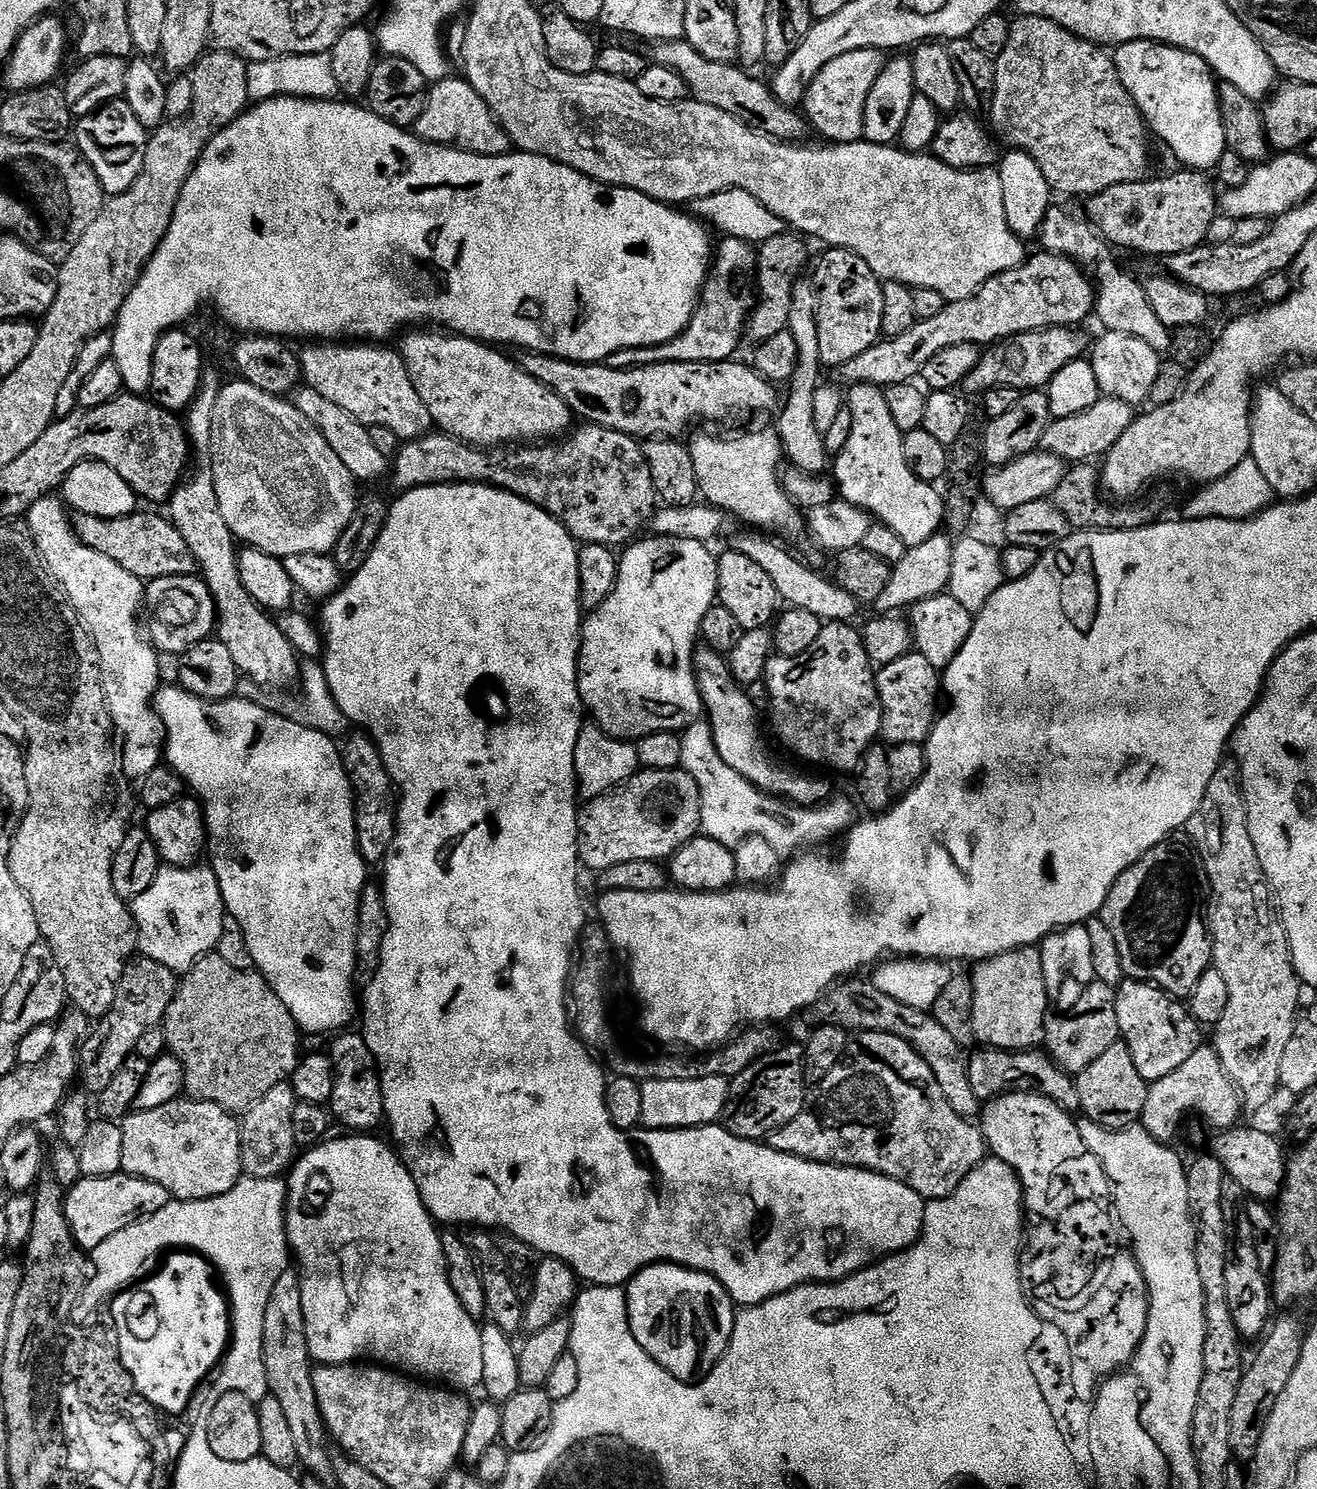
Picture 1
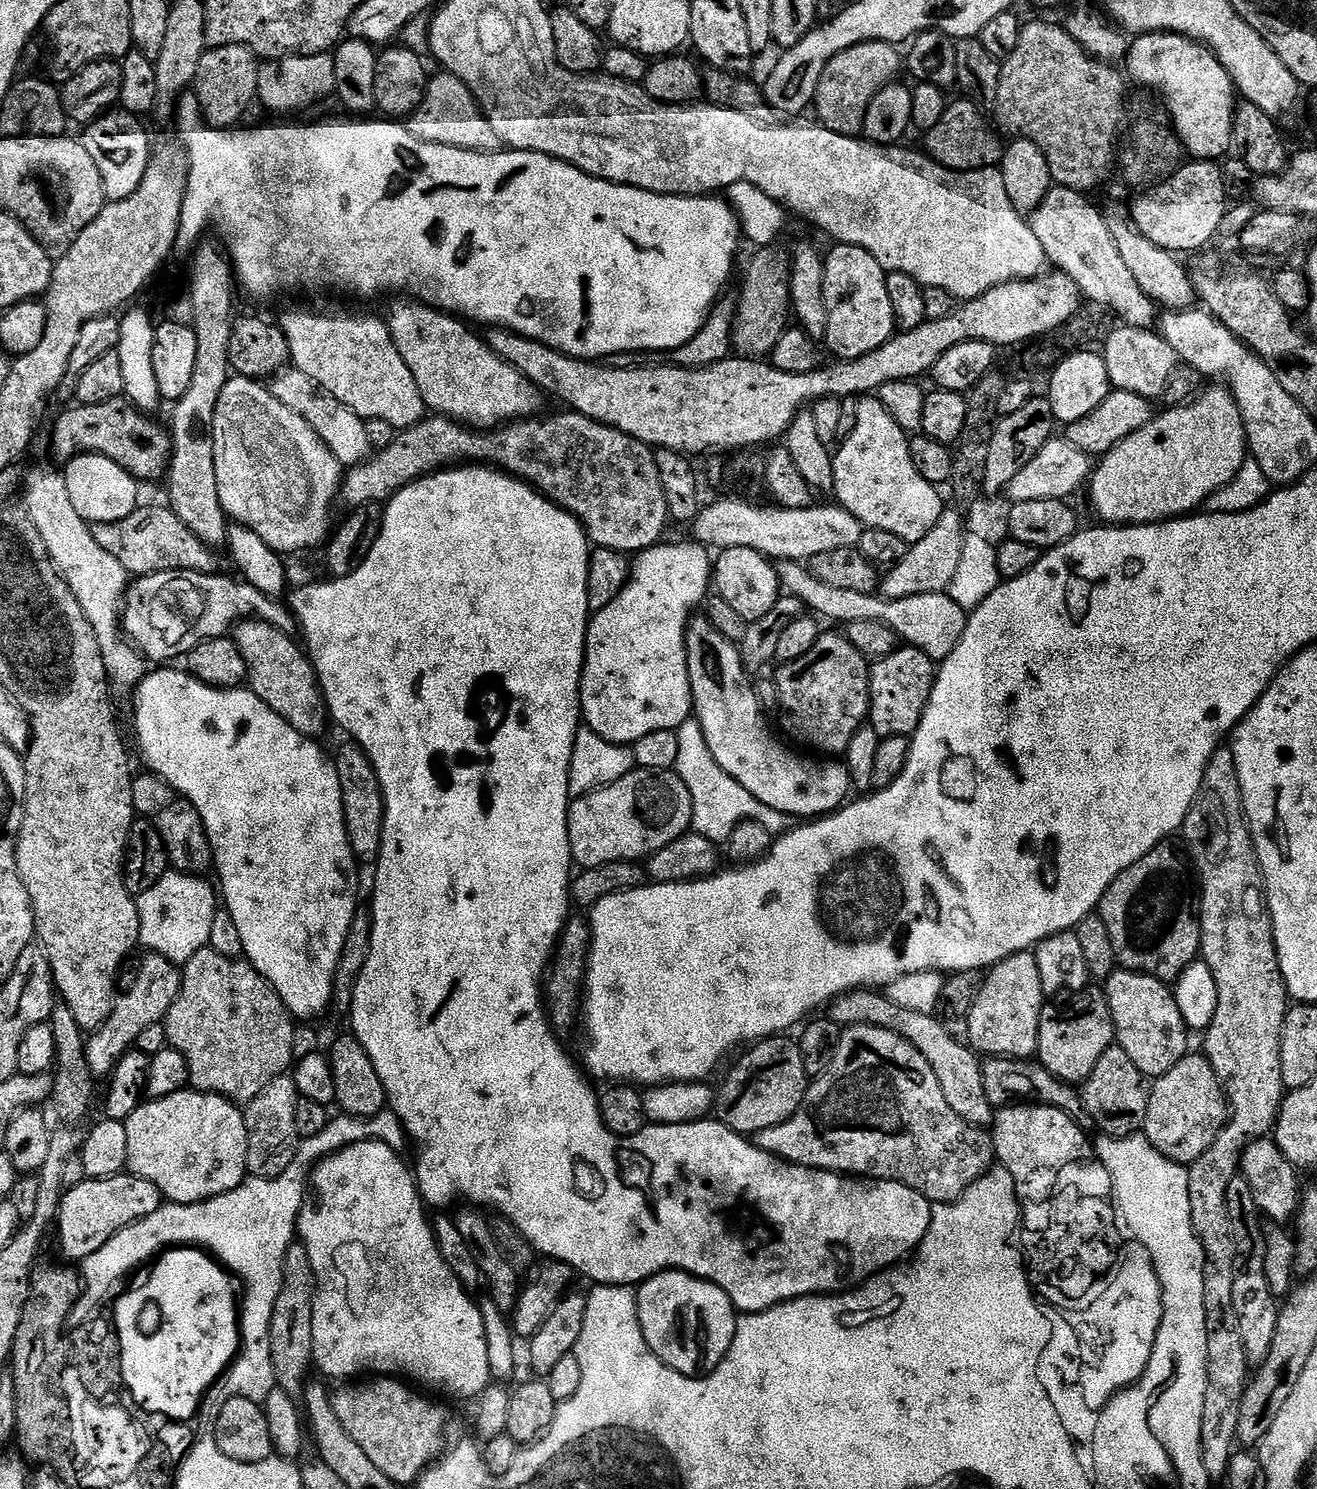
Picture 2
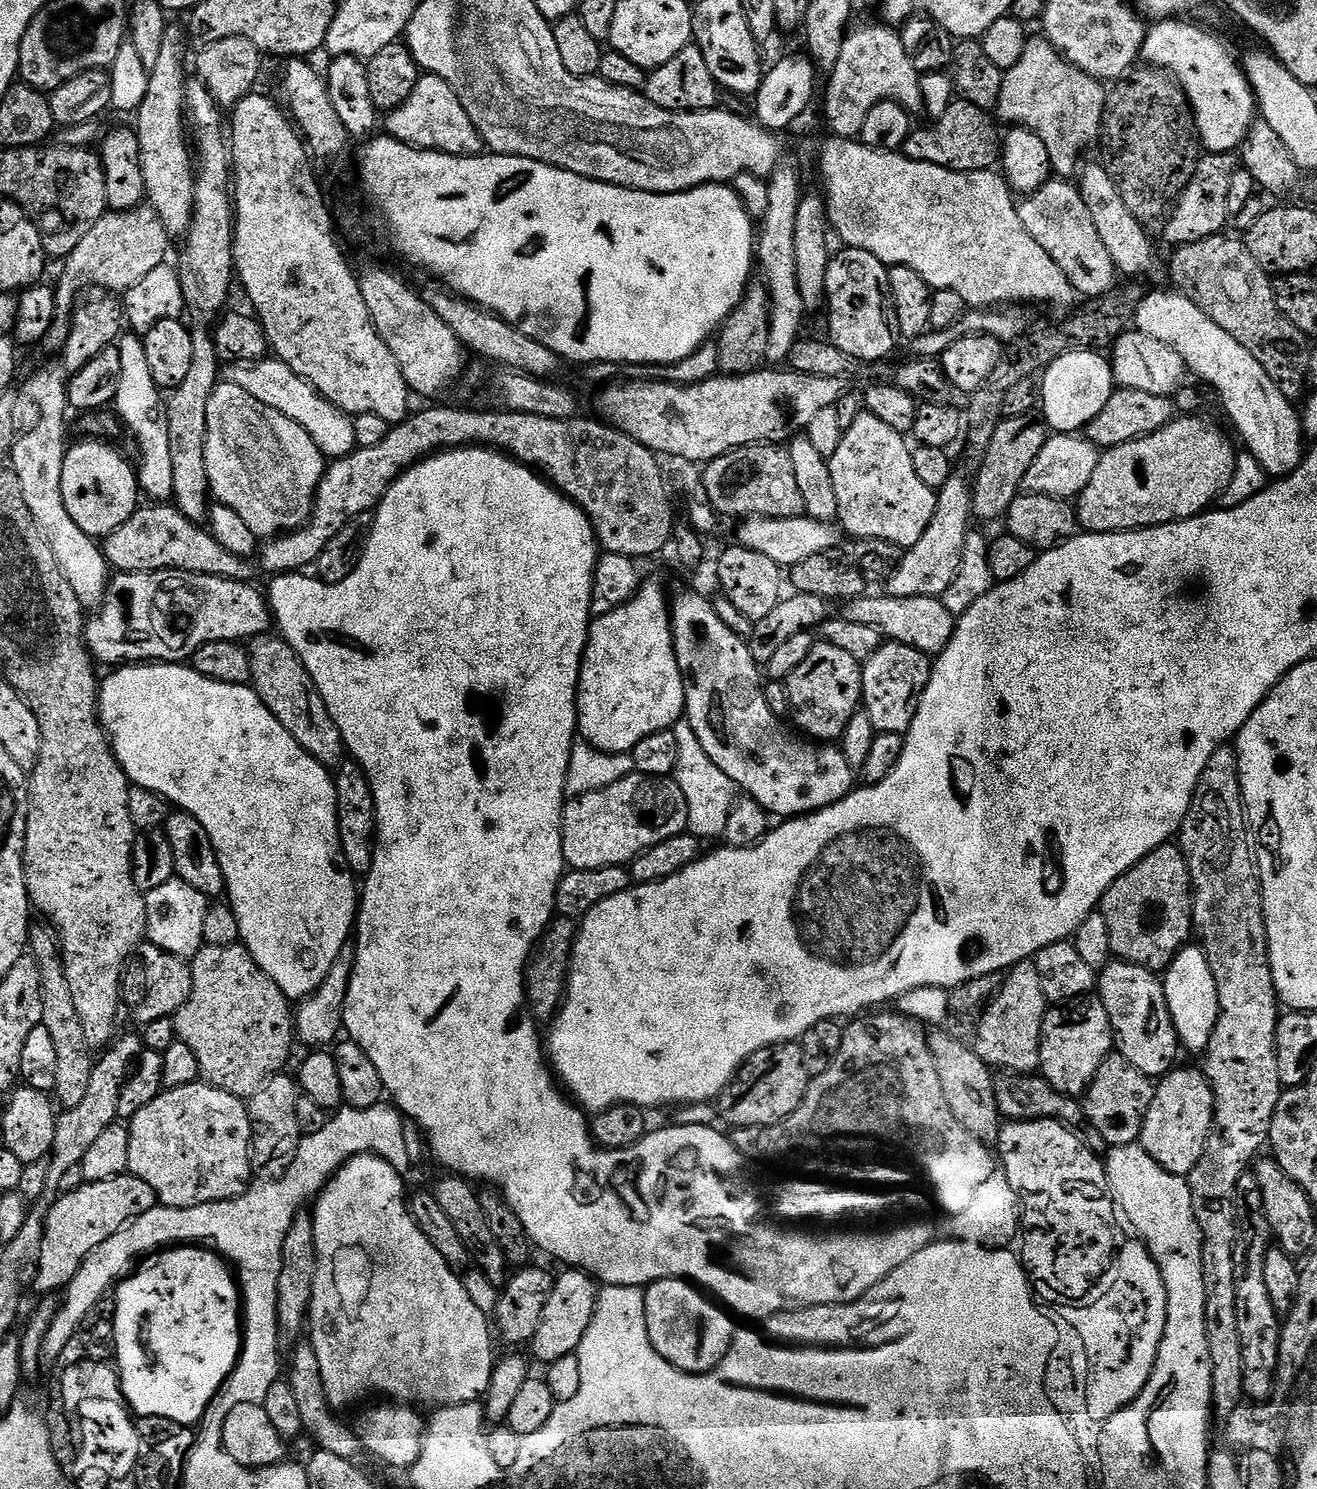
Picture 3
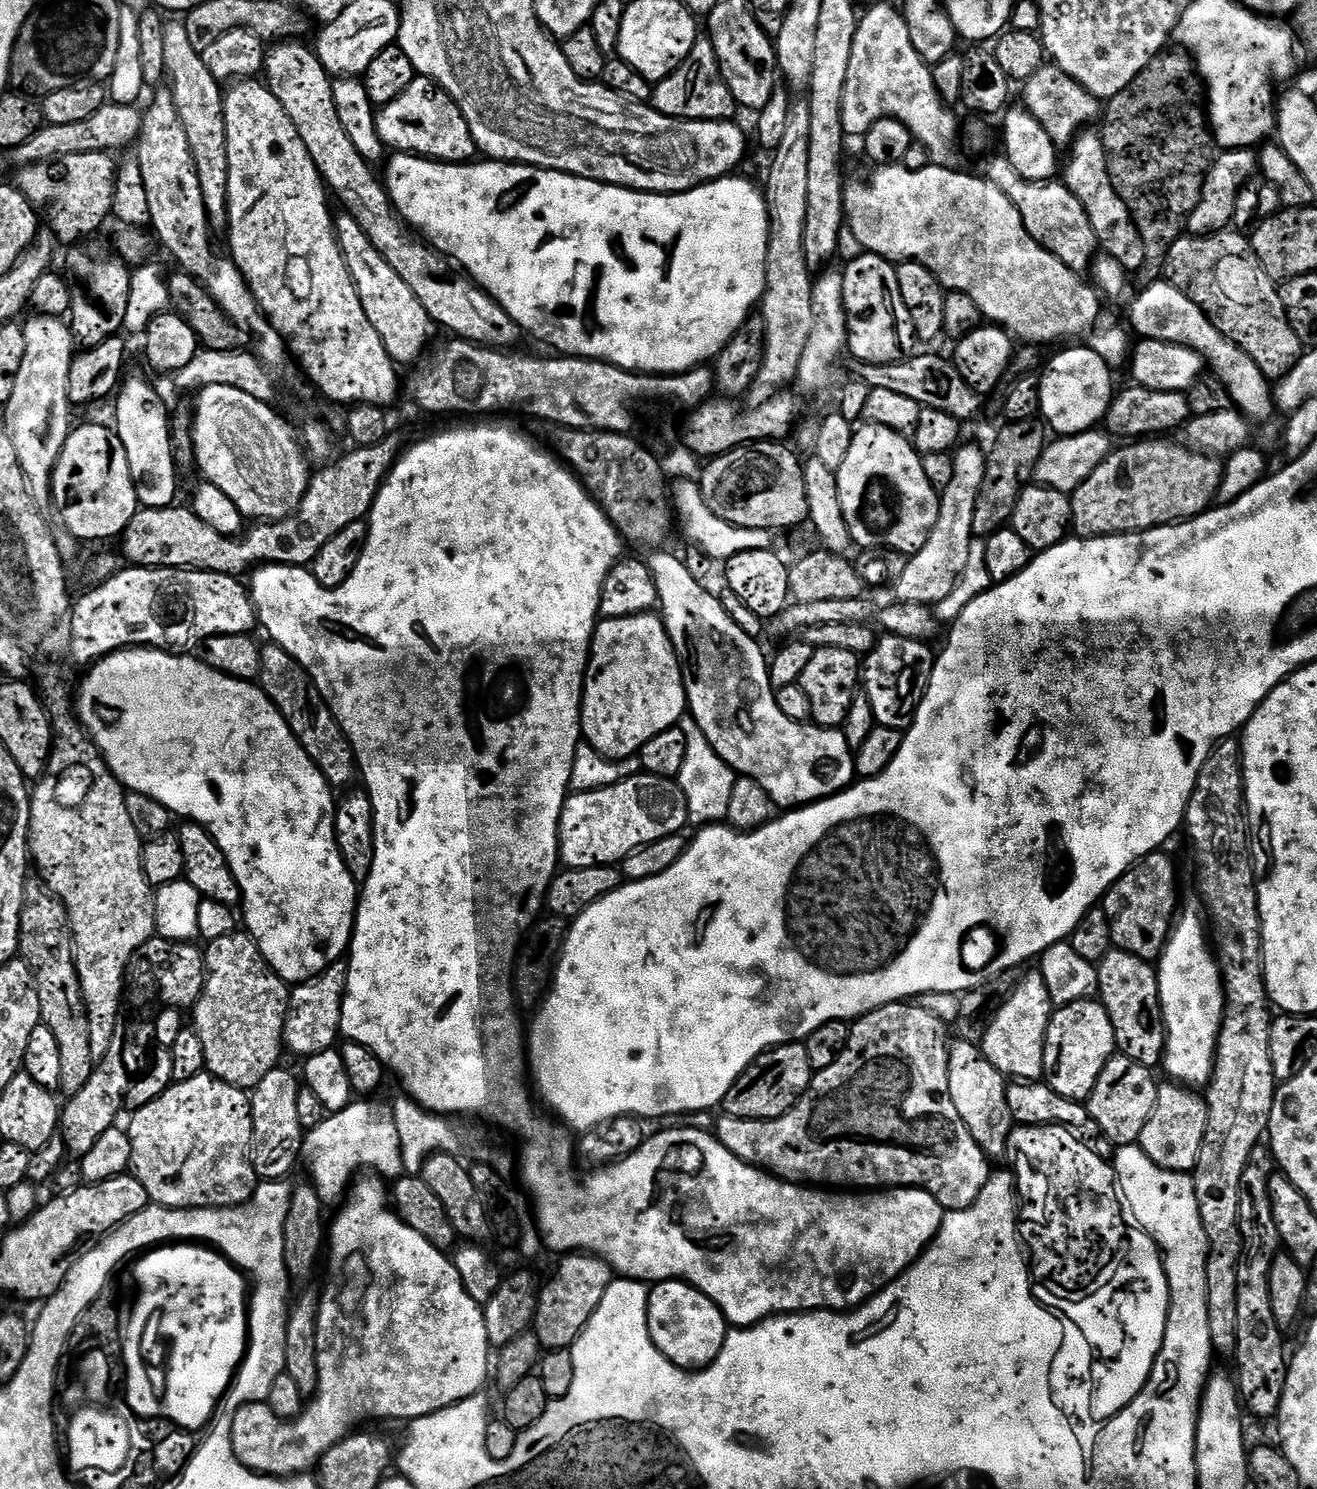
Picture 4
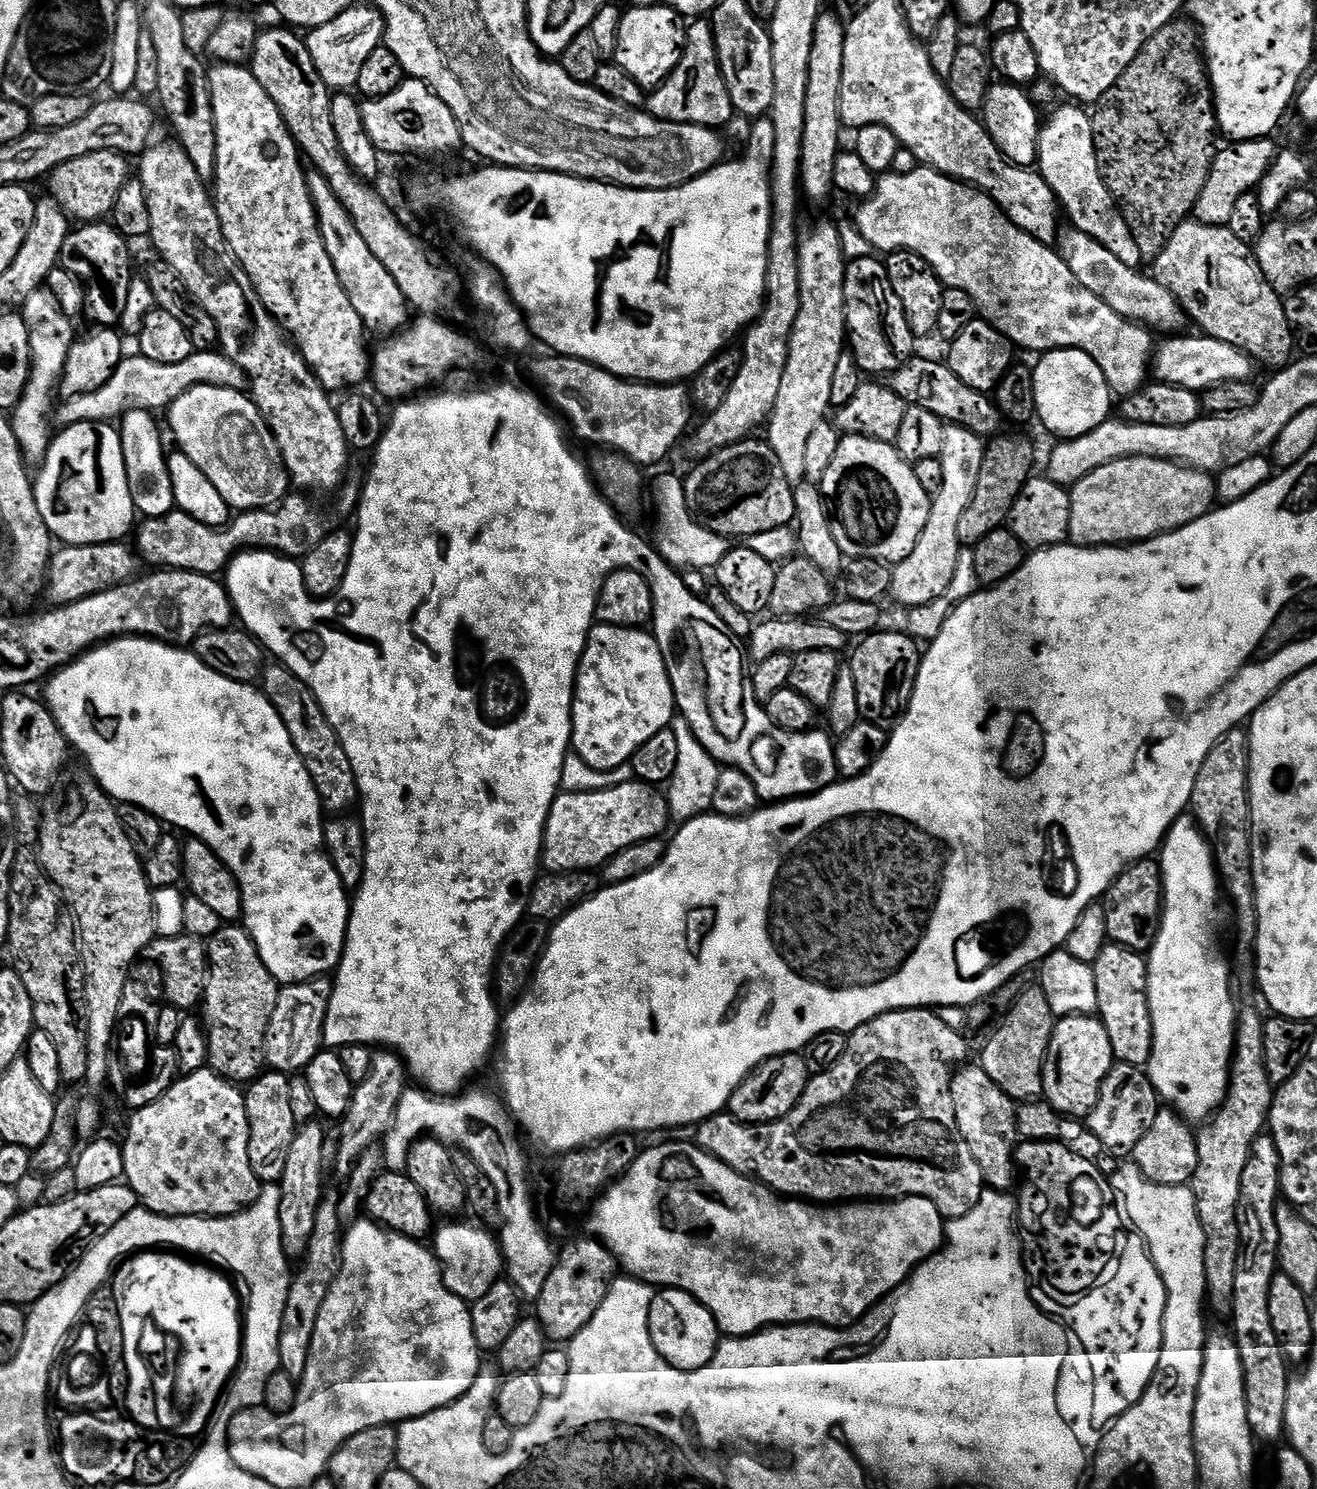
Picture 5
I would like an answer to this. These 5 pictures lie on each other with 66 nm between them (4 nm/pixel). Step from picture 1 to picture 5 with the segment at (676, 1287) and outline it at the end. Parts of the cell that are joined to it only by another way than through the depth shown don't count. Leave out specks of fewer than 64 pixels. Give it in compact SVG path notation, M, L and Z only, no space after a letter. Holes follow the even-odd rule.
M661 1287L653 1295L650 1306L650 1334L658 1354L683 1372L697 1372L699 1368L706 1367L714 1358L722 1339L720 1327L717 1326L712 1311L681 1288Z

